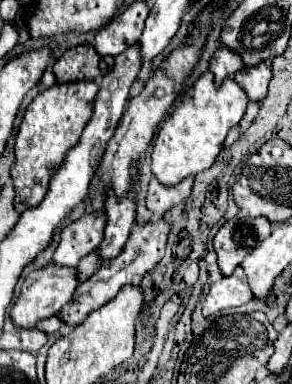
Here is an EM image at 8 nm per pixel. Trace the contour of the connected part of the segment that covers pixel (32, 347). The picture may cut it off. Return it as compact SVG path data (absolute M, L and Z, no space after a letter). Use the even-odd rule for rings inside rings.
M26 328L26 330L20 330L20 338L22 338L22 350L28 350L32 354L36 354L48 340L48 336L36 328Z

